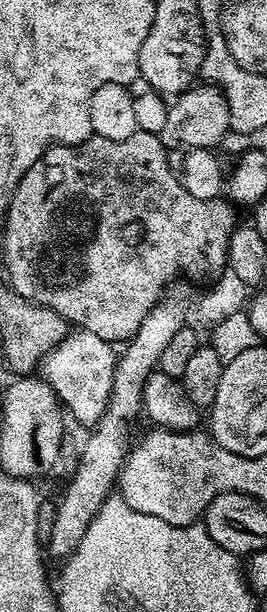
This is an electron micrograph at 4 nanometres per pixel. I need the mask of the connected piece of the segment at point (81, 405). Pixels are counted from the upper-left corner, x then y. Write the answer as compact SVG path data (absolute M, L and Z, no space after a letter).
M73 330L42 362L42 378L60 398L63 410L80 423L96 425L105 418L118 358L113 344L89 331Z

